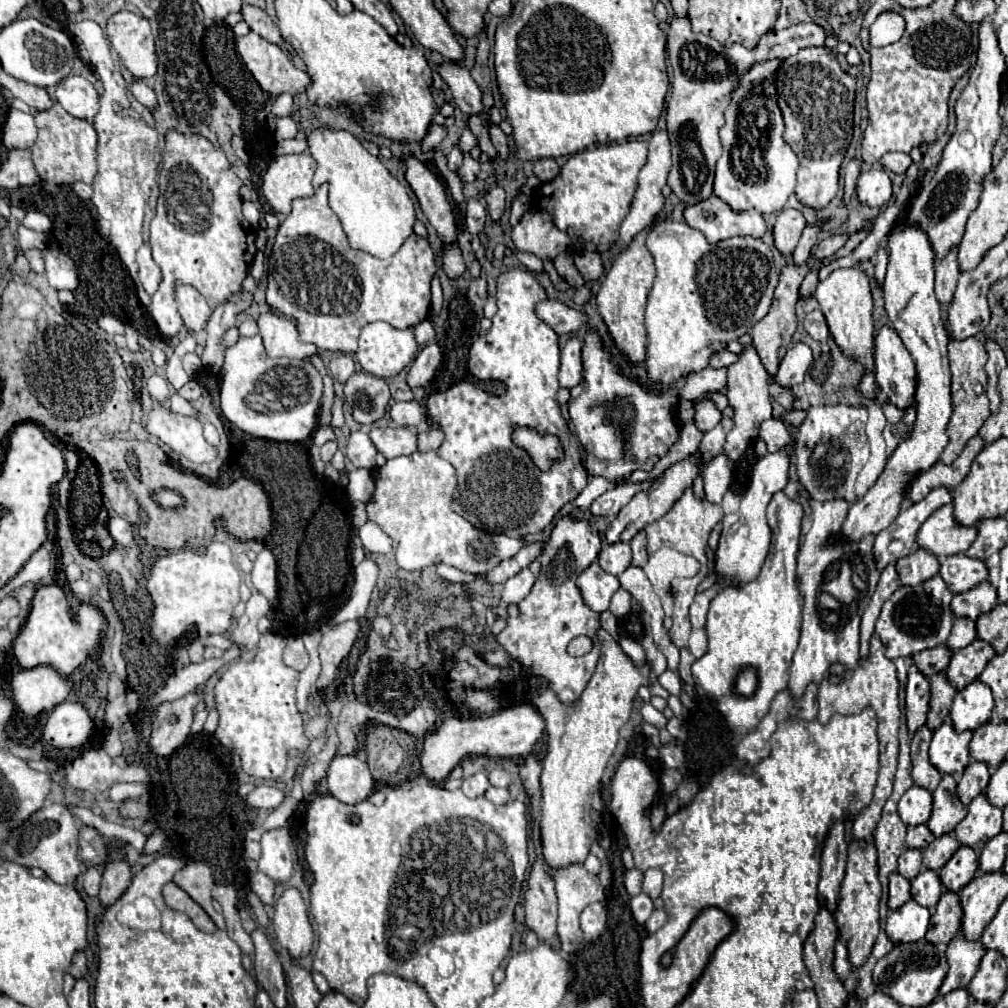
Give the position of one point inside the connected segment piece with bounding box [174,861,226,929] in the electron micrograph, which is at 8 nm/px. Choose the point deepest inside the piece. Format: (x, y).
(196, 879)

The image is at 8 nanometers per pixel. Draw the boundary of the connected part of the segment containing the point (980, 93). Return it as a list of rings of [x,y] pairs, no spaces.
[[[990,19],[982,21],[978,27],[978,59],[976,67],[972,69],[968,85],[962,89],[954,113],[956,113],[956,131],[948,141],[944,155],[930,179],[924,183],[906,213],[908,227],[920,227],[932,243],[932,251],[936,253],[936,261],[944,259],[950,249],[958,247],[964,237],[964,225],[970,213],[978,207],[982,181],[992,169],[992,147],[1000,135],[1002,119],[998,115],[1000,107],[1000,77],[1006,69],[1004,55],[998,47],[994,23]]]

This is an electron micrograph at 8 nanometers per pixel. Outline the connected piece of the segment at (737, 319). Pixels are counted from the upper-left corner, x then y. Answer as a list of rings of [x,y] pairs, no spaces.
[[[670,217],[650,227],[646,247],[654,257],[658,273],[646,307],[646,373],[654,383],[672,385],[690,373],[706,369],[714,353],[726,349],[730,341],[740,339],[766,317],[778,285],[778,273],[770,263],[772,251],[764,241],[754,237],[732,237],[718,245],[710,245],[700,231],[688,227],[684,221],[672,221]]]

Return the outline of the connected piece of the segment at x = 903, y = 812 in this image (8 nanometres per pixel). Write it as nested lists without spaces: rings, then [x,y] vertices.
[[[912,785],[898,801],[898,815],[906,825],[922,825],[932,811],[932,793],[918,785]]]

